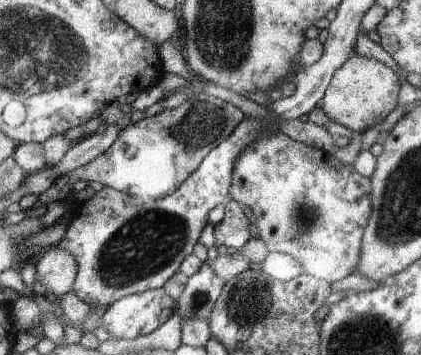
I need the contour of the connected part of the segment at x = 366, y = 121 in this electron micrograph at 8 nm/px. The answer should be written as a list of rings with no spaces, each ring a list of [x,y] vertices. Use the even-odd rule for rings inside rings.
[[[354,53],[334,74],[322,99],[321,108],[331,121],[362,134],[374,125],[380,125],[380,121],[384,121],[396,109],[400,85],[402,79],[392,67],[374,58],[366,58]]]

